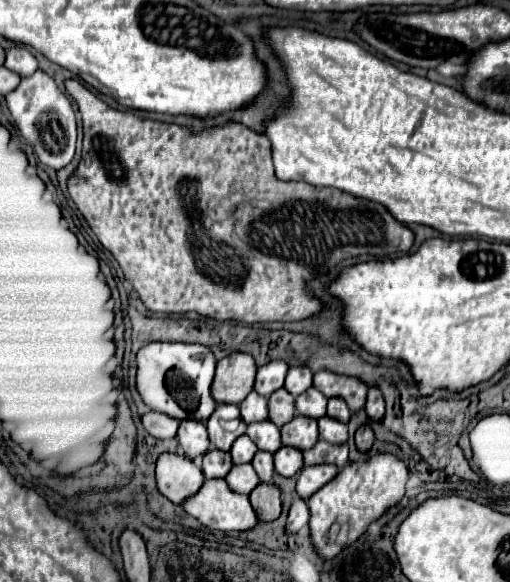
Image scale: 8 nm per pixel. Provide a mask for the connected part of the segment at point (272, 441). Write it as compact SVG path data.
M262 420L262 422L250 422L246 434L252 438L252 442L260 448L260 450L278 450L280 442L280 434L278 434L278 426L272 420Z

